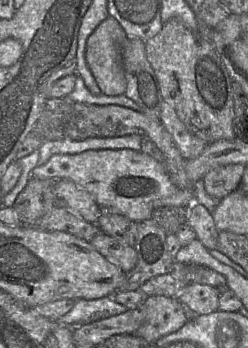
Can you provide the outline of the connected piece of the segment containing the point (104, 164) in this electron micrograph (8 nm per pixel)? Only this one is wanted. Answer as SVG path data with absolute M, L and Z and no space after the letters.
M127 148L55 154L44 164L33 168L31 177L69 179L89 192L102 209L120 213L135 222L150 219L154 201L171 195L177 189L162 162L140 150Z

